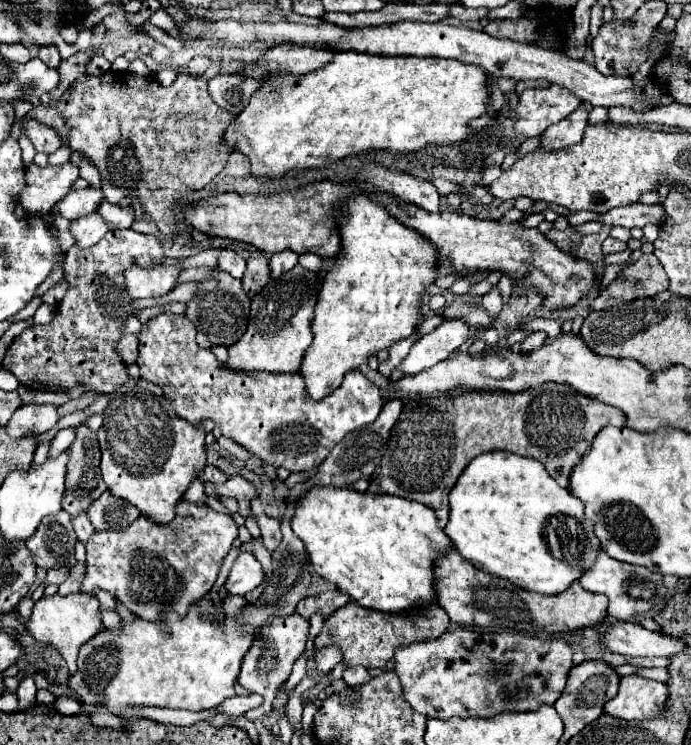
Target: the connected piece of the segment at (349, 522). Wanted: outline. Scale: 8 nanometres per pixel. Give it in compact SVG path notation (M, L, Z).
M314 486L300 496L290 522L294 534L304 542L316 574L338 586L360 606L380 612L408 612L434 600L432 566L436 556L446 552L452 544L444 530L436 526L434 512L424 504L388 494L372 496L352 486Z

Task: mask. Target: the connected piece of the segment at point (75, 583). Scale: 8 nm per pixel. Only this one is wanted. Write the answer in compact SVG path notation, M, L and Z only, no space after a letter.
M76 564L76 566L70 570L68 580L58 586L58 594L78 592L78 590L80 590L80 584L82 584L82 578L84 578L84 564Z

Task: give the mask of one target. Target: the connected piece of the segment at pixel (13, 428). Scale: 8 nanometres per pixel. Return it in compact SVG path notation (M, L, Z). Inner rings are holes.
M28 404L20 406L10 422L8 422L8 434L12 438L32 436L48 432L58 422L58 406L56 404Z

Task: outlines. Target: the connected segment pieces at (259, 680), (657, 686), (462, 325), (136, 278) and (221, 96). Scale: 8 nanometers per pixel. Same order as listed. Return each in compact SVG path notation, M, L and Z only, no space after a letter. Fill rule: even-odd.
M292 614L288 618L274 618L270 626L260 630L252 648L244 656L242 670L238 674L238 684L240 686L244 686L250 692L256 692L256 694L264 696L264 706L254 710L252 712L254 716L248 714L248 718L256 720L256 718L260 718L260 716L264 716L272 710L270 704L276 696L276 690L280 688L280 684L284 684L288 680L294 660L304 652L304 646L306 646L306 640L308 640L308 630L310 630L310 622L306 618L302 618L300 614Z
M622 676L618 694L606 702L604 712L622 720L642 720L656 716L666 702L668 688L662 682L640 676Z
M462 318L444 320L436 330L430 334L418 338L408 352L408 356L402 360L400 370L404 374L418 374L440 360L446 360L448 354L458 350L470 336L470 324Z
M158 266L158 268L128 268L126 288L130 298L152 298L168 294L176 288L182 266Z
M220 74L208 82L208 92L220 108L236 116L240 114L240 110L244 110L244 106L248 106L248 98L258 86L260 82L254 78L240 78L236 74Z

